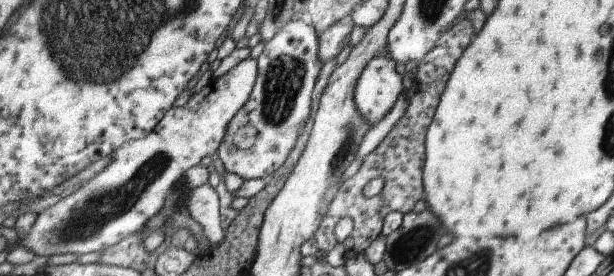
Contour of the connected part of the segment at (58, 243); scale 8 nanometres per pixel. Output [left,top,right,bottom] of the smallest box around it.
[18,57,257,257]

